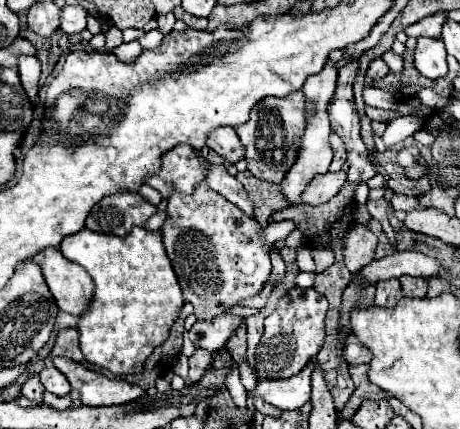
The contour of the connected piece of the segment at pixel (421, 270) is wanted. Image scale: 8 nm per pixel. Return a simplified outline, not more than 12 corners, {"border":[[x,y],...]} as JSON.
{"border":[[418,251],[392,253],[356,273],[360,283],[434,277],[442,265]]}

